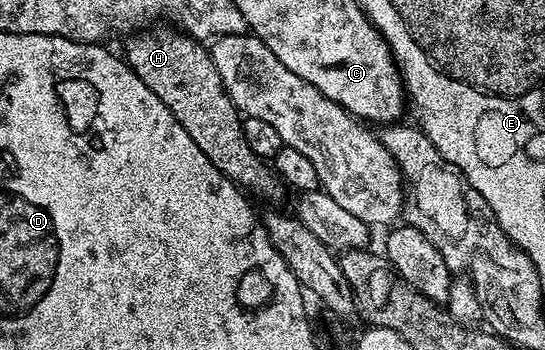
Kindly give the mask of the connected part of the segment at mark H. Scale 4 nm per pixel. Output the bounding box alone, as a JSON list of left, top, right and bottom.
[124,24,287,204]

